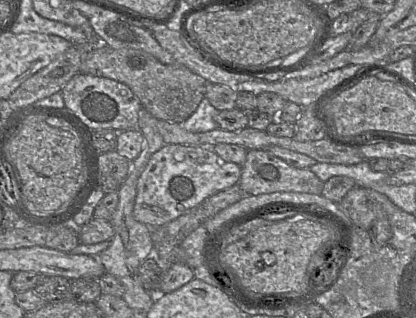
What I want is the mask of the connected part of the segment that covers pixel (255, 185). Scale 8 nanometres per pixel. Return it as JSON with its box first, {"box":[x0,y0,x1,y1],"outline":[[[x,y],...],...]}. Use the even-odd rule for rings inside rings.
{"box":[238,150,324,195],"outline":[[[248,150],[246,161],[242,165],[238,186],[244,194],[259,195],[273,192],[298,192],[308,194],[322,194],[324,182],[309,168],[296,168],[284,160],[274,156],[269,150]]]}

